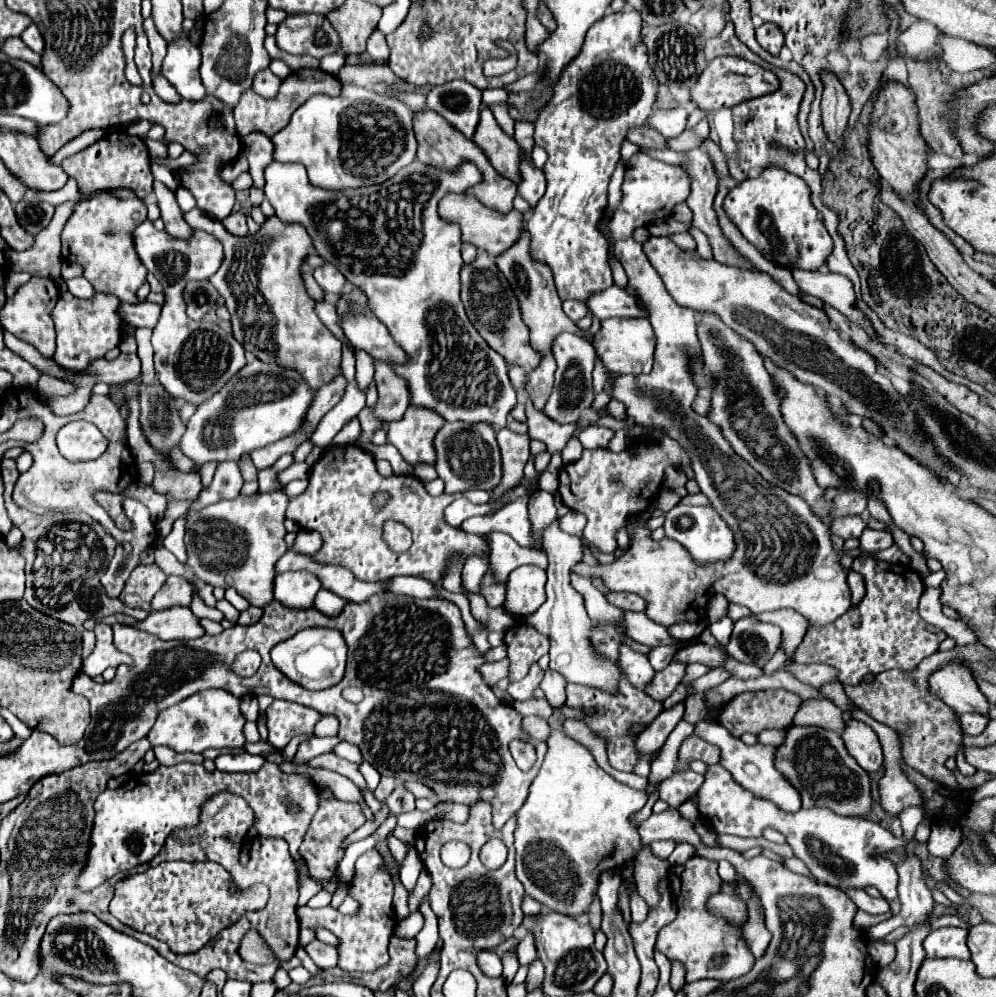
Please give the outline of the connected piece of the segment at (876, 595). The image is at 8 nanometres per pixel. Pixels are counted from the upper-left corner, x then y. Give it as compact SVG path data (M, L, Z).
M855 558L853 568L861 568L861 576L865 578L865 596L857 606L851 606L843 618L827 624L827 626L809 626L803 642L799 644L797 652L794 653L794 661L800 664L829 664L839 670L839 682L841 684L859 684L865 674L879 674L891 668L899 670L915 670L917 664L937 652L939 644L947 638L943 630L937 626L931 626L919 618L917 604L919 596L923 594L923 578L903 564L891 564L883 560L873 558Z

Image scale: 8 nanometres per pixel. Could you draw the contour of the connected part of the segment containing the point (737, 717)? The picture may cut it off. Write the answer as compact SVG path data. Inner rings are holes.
M784 689L743 692L727 702L727 706L719 718L719 724L727 726L727 730L733 736L741 736L745 732L759 734L761 730L769 730L769 728L787 728L793 722L793 716L795 716L801 701L799 696Z

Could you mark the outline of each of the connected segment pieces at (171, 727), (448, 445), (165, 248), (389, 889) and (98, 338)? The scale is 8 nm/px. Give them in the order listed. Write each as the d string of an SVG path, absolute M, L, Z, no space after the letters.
M203 690L183 702L163 710L155 726L147 734L151 746L169 746L175 752L203 752L207 748L243 748L245 716L241 714L241 698L227 690Z
M445 422L435 436L435 454L435 468L439 478L445 482L447 494L465 492L471 488L491 492L495 486L499 486L499 478L503 474L501 452L495 440L495 430L493 426L487 426L487 422Z
M145 220L133 232L135 250L141 262L149 272L163 284L165 306L159 316L157 326L153 328L153 350L155 350L155 372L159 374L159 382L173 398L185 398L193 404L201 404L217 390L225 386L225 382L235 376L245 364L245 352L241 344L233 338L233 334L223 332L219 326L203 324L187 318L183 290L191 280L207 280L215 274L223 260L223 246L217 238L203 230L193 230L189 244L179 238L171 238L165 230L155 230L155 226Z
M375 850L361 854L355 864L357 880L353 880L353 884L349 888L349 896L353 896L357 902L361 902L361 910L359 910L361 916L359 914L343 916L330 905L319 909L312 909L305 905L299 907L297 911L301 928L321 926L337 936L337 940L339 940L339 944L337 944L339 964L337 966L345 972L375 972L389 961L389 936L393 935L393 926L395 926L395 912L392 908L394 884L391 878L383 878L383 872L379 870L379 866L381 866L381 856Z
M63 292L53 308L53 322L57 330L57 350L53 360L65 368L85 368L91 360L105 356L117 348L123 338L123 320L119 318L119 298L113 294L95 292L95 298L81 300L71 292Z

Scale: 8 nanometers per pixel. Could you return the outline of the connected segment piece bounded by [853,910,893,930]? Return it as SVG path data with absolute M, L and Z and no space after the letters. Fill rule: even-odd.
M862 910L857 912L857 916L855 916L855 920L853 920L853 926L857 928L857 930L867 930L867 928L871 928L873 924L879 924L879 922L883 922L883 920L889 920L893 916L893 912L885 912L885 914L881 914L881 916L869 916L869 914L865 914Z

